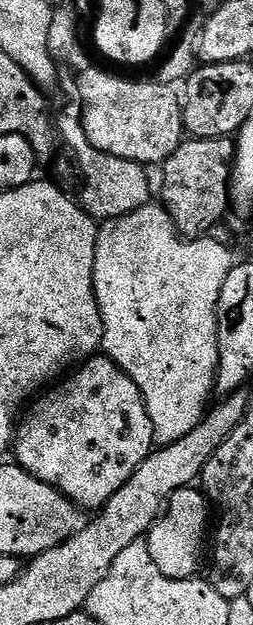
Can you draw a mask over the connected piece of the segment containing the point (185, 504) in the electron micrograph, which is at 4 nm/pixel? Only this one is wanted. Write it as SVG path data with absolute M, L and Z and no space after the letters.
M195 487L183 488L171 494L162 513L145 538L149 557L161 573L170 579L193 579L200 574L199 562L203 559L203 542L208 542L206 496Z

